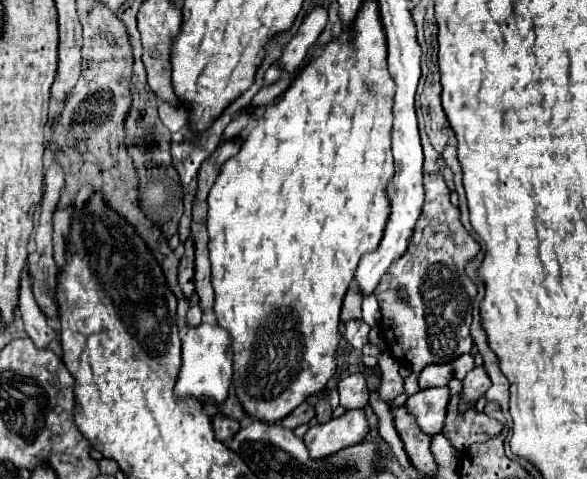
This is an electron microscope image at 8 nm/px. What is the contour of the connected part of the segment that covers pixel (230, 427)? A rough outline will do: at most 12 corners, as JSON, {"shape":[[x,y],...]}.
{"shape":[[213,414],[217,440],[229,442],[239,430],[239,422]]}

